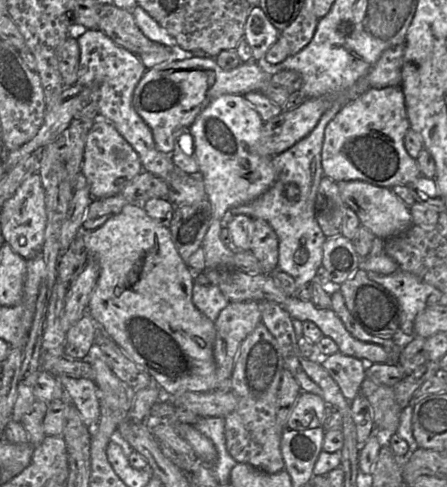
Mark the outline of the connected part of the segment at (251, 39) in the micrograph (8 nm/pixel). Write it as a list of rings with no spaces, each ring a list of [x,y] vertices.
[[[253,6],[245,23],[244,39],[252,51],[252,59],[265,58],[268,49],[277,41],[280,31],[269,21],[264,11]]]

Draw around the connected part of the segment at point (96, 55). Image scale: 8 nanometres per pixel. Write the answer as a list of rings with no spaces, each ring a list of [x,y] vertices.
[[[81,28],[77,41],[80,47],[80,62],[76,84],[98,84],[96,100],[92,101],[97,104],[98,114],[116,127],[139,154],[143,168],[149,173],[161,178],[170,177],[174,173],[185,173],[174,163],[172,153],[157,149],[151,128],[134,108],[134,90],[147,71],[139,56],[117,45],[104,32],[96,29]]]

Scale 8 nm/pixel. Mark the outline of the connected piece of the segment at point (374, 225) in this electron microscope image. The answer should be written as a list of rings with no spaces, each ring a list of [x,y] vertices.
[[[361,180],[336,183],[345,205],[357,214],[360,224],[367,227],[375,237],[388,239],[405,232],[412,226],[409,207],[393,193],[391,188],[376,186]]]

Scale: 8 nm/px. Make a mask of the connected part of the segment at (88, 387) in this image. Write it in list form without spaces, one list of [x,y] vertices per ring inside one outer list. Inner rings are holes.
[[[55,376],[61,383],[66,397],[78,410],[86,426],[94,425],[100,418],[100,401],[94,381],[86,378]]]

